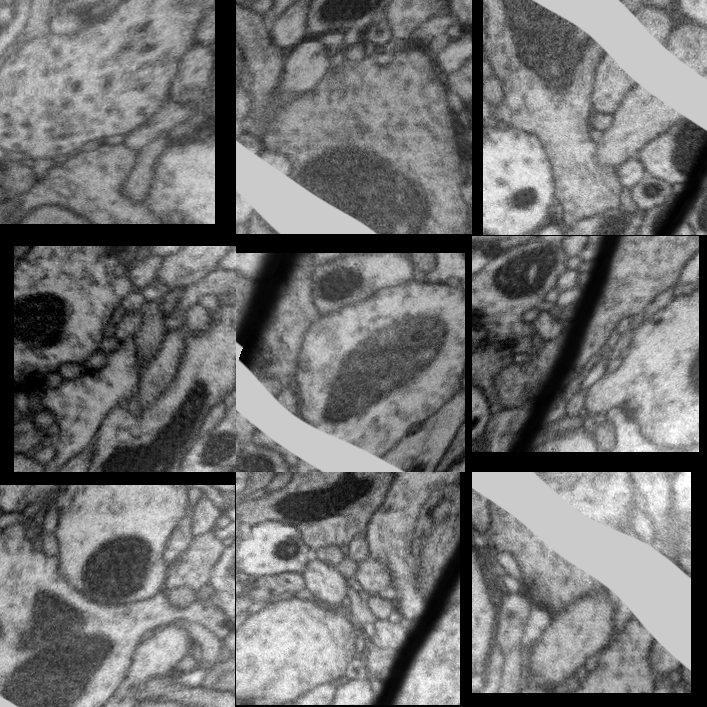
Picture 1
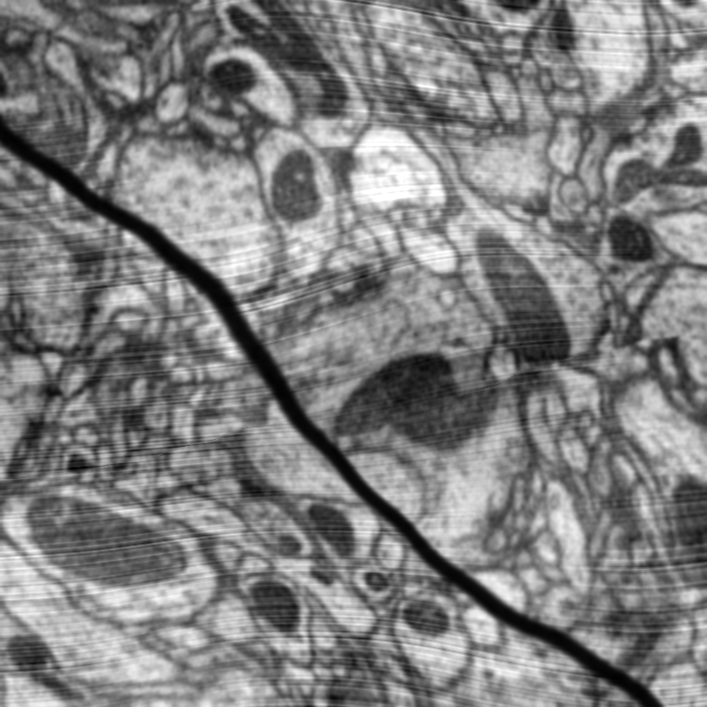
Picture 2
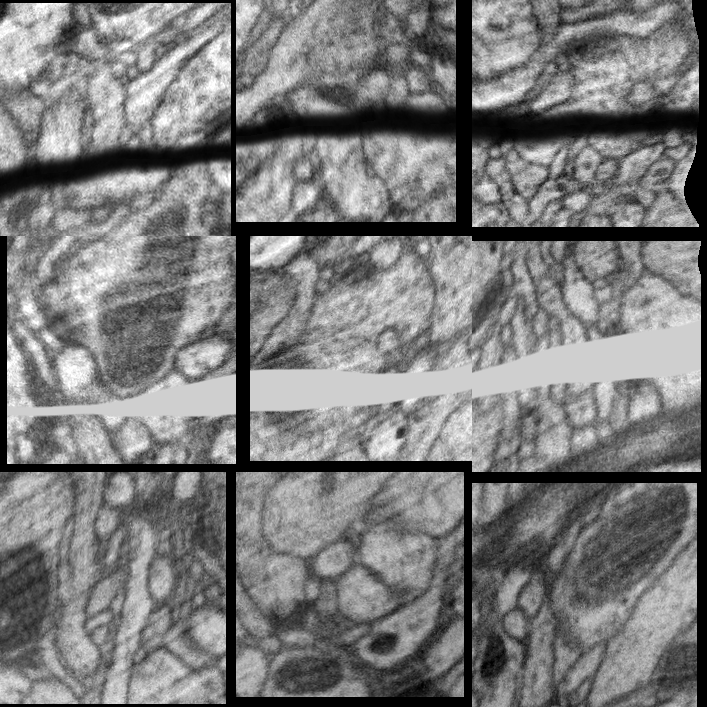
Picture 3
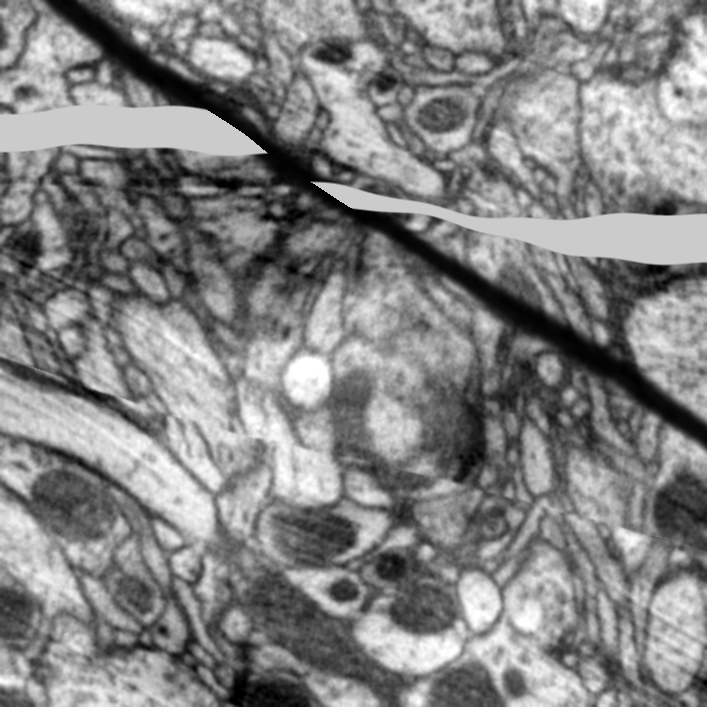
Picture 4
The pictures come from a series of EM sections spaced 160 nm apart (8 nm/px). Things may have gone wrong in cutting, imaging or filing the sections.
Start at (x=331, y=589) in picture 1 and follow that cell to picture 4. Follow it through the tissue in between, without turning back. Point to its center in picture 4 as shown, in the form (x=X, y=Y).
(x=221, y=59)

